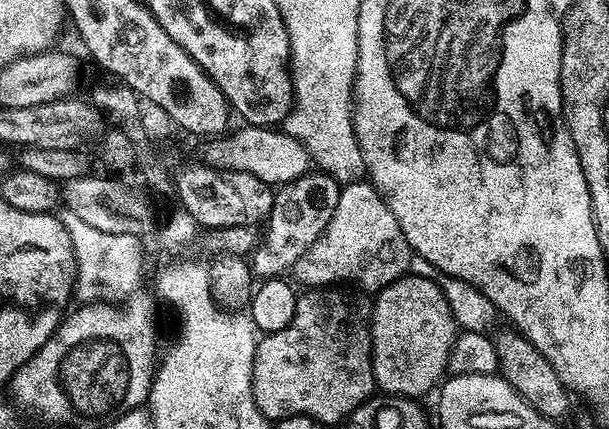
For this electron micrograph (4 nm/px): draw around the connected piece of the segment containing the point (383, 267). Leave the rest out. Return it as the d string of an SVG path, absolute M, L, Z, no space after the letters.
M359 179L347 182L339 190L328 227L294 264L292 277L302 287L328 287L348 281L356 283L355 286L363 292L376 293L407 274L413 256L413 249L386 201L371 183Z

